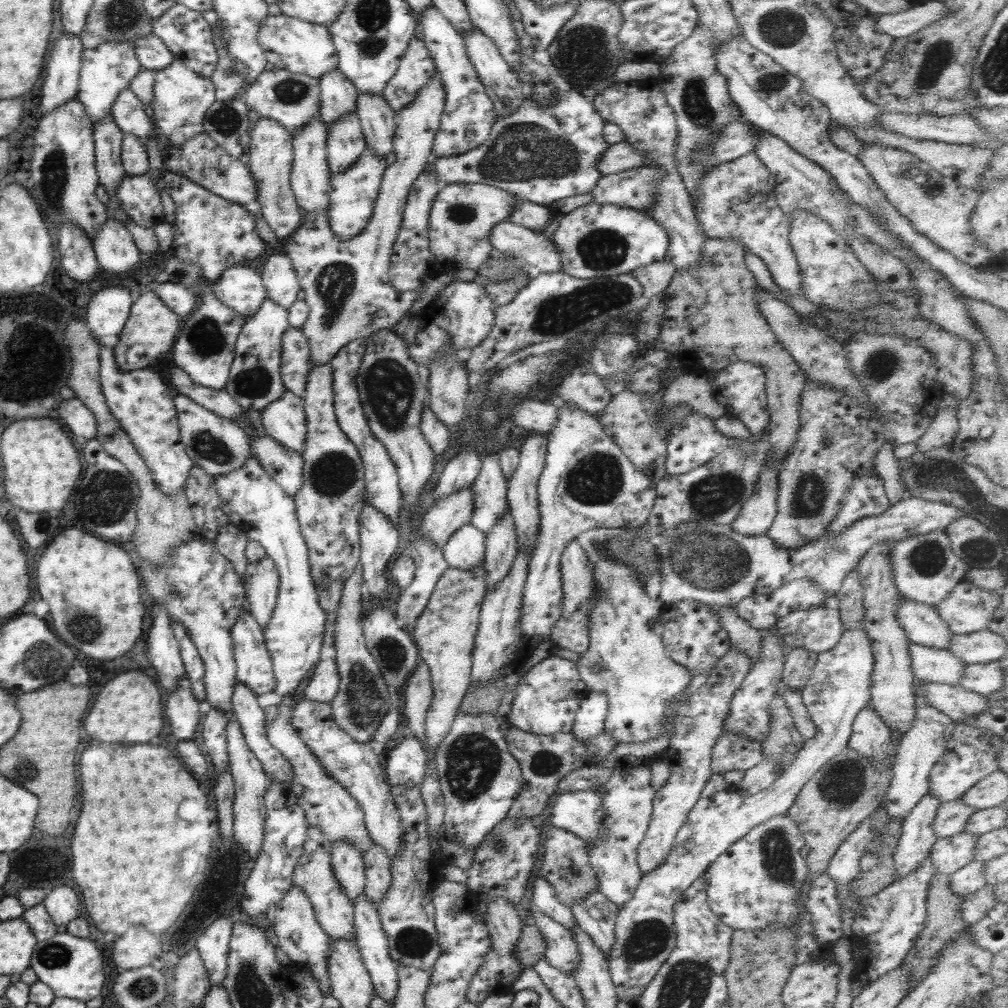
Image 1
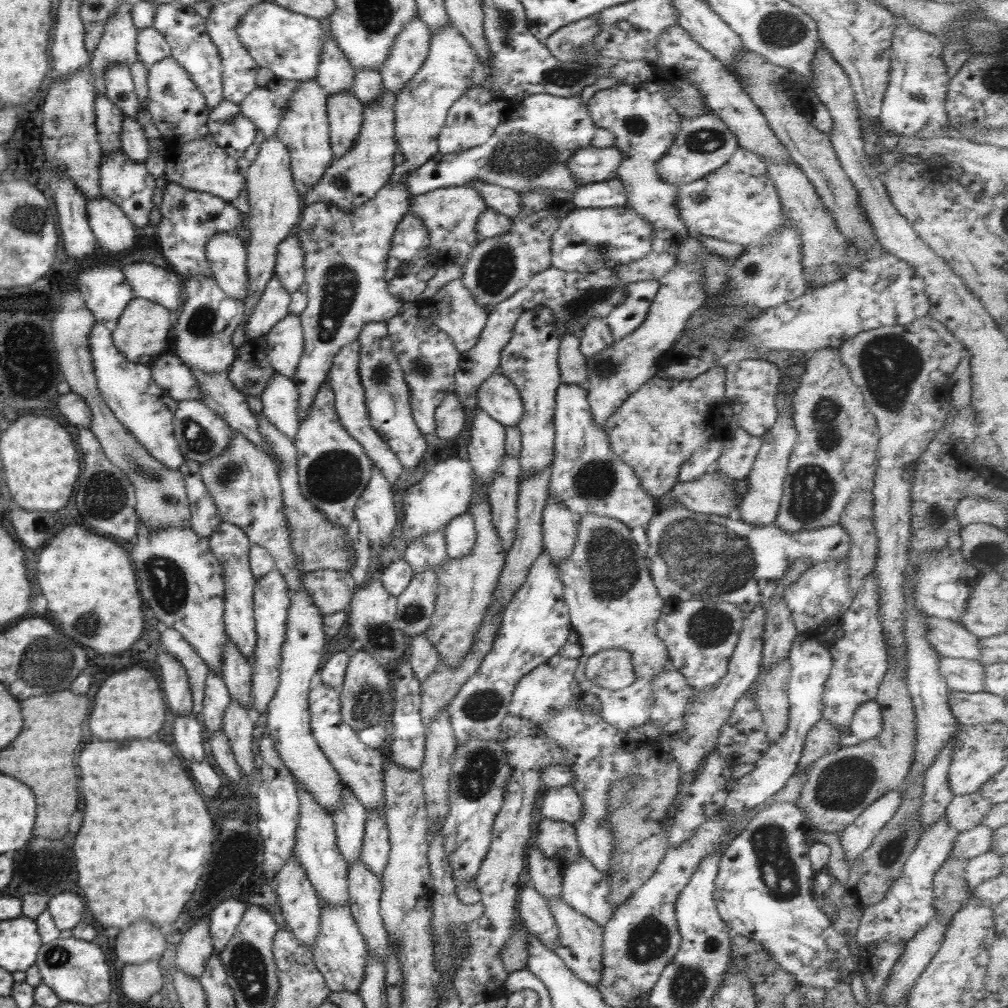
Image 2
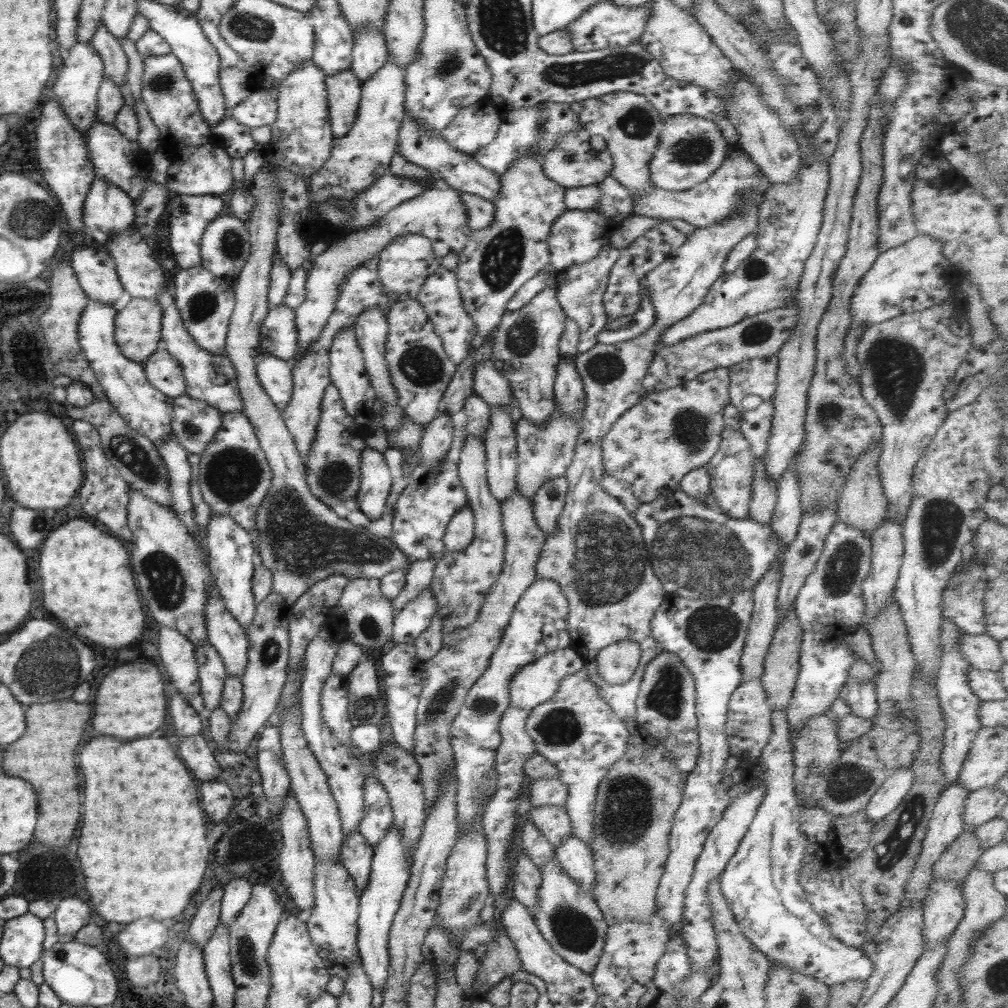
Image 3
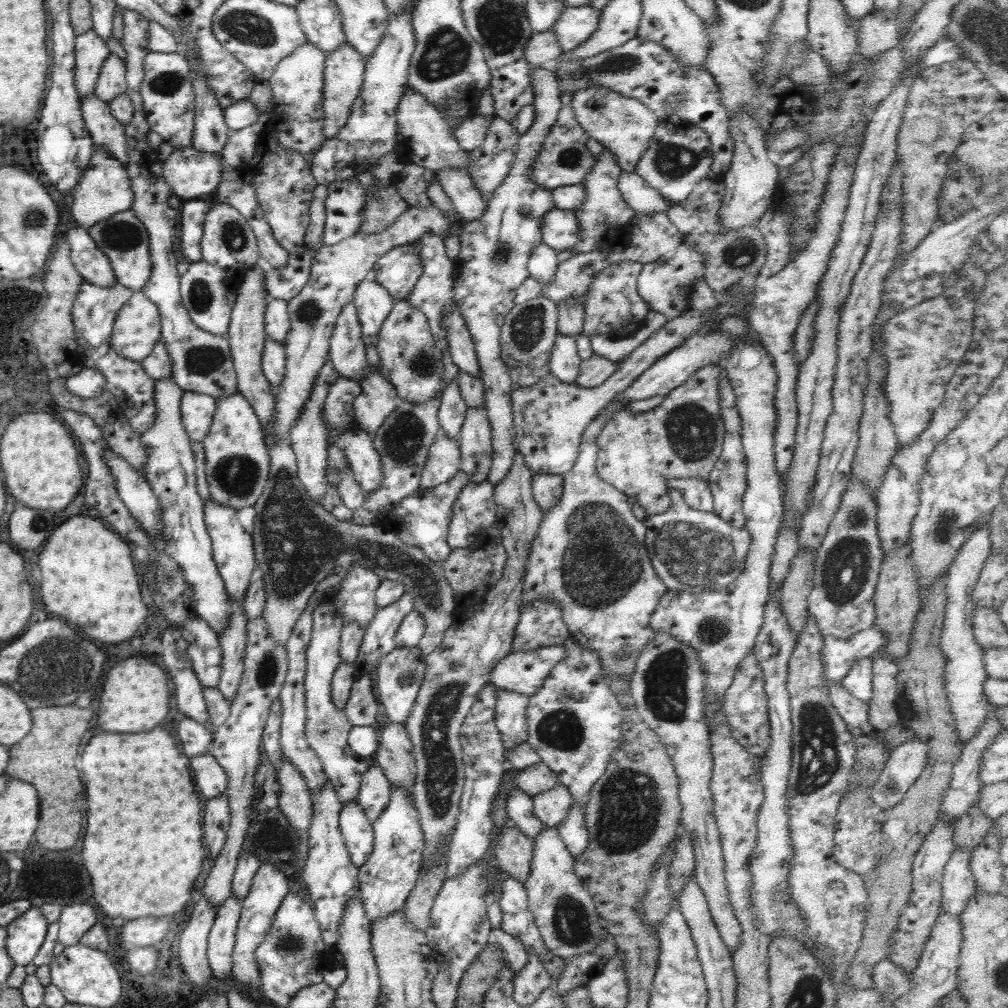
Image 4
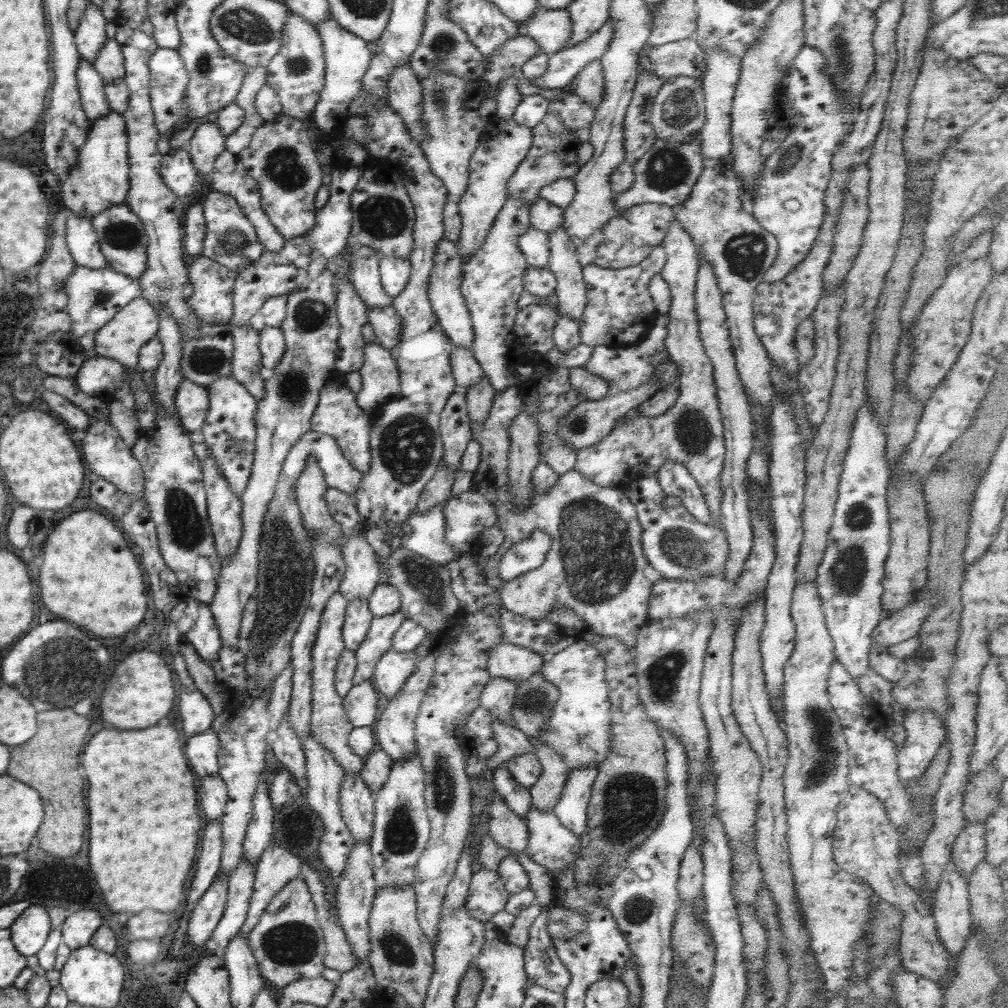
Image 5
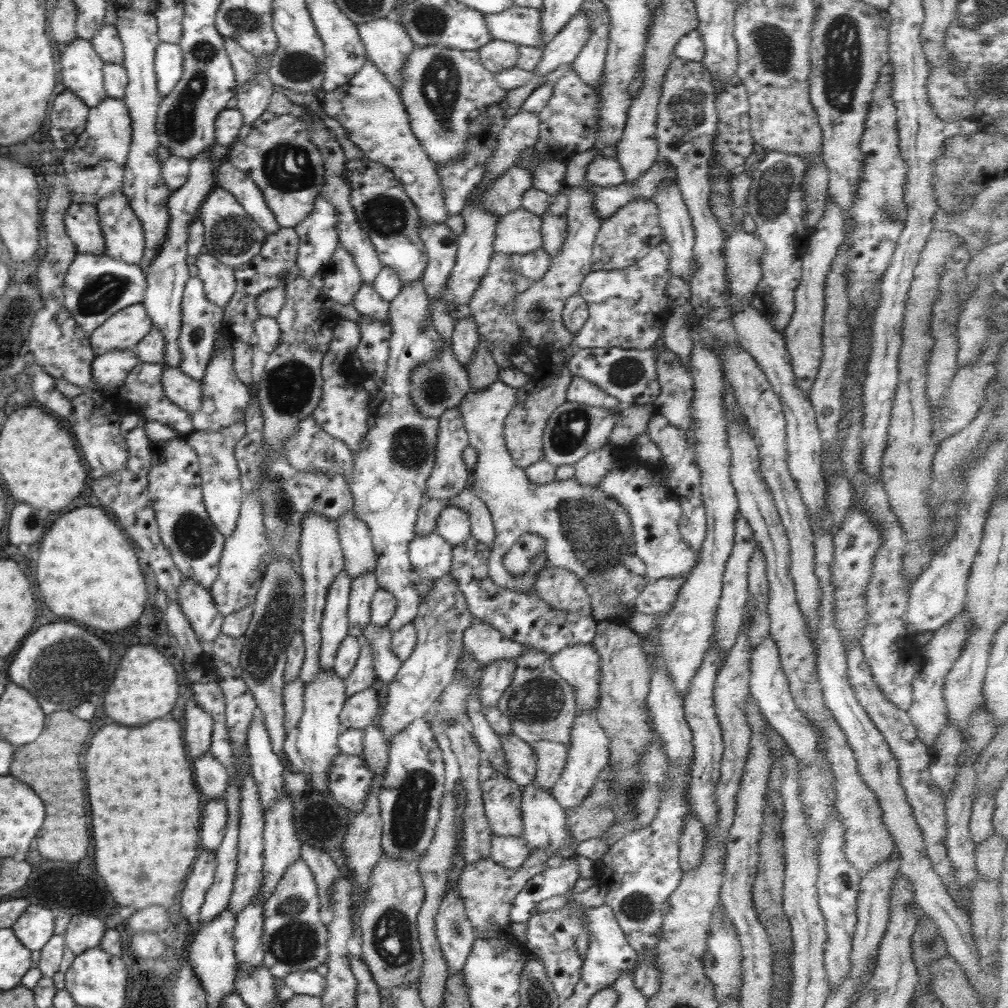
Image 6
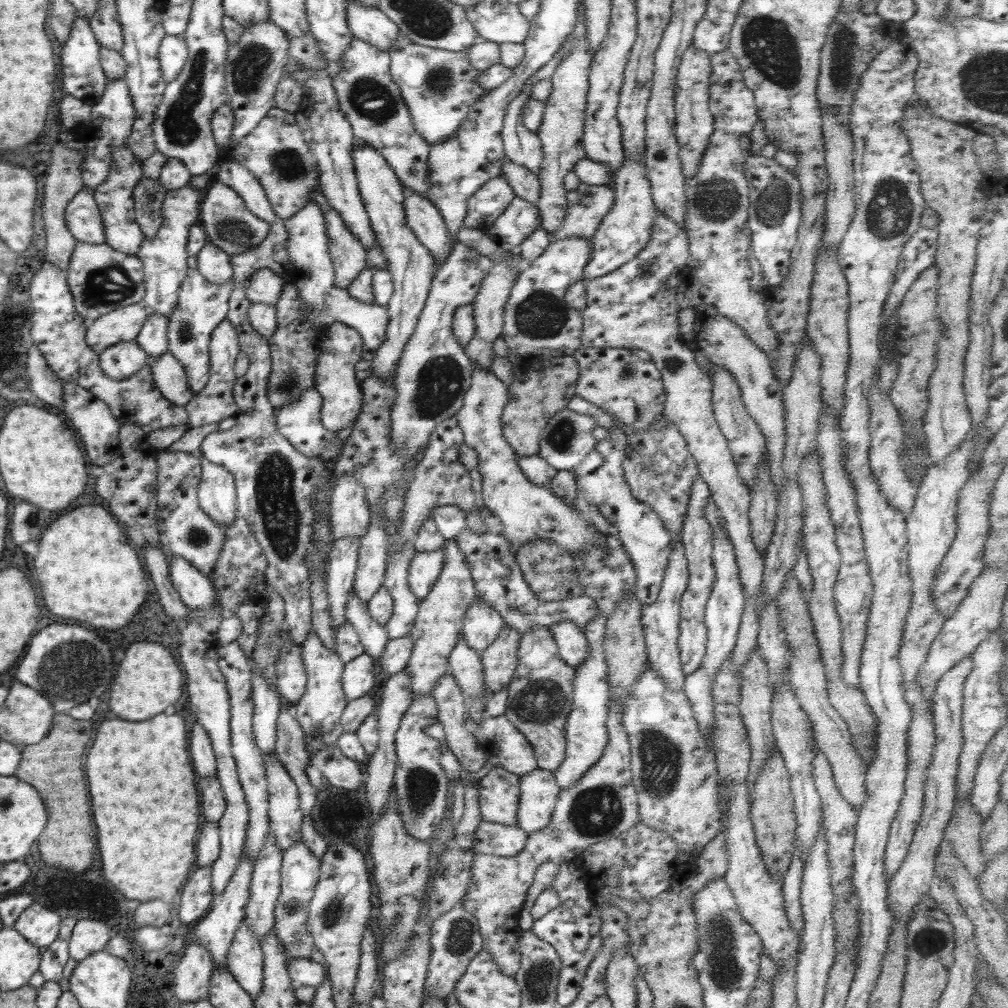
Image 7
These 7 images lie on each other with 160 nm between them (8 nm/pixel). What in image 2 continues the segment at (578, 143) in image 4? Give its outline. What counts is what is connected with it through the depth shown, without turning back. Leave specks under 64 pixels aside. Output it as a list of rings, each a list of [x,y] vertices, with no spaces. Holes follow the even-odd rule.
[[[590,144],[572,155],[569,169],[580,186],[616,177],[620,163],[621,154],[616,147],[596,148]]]

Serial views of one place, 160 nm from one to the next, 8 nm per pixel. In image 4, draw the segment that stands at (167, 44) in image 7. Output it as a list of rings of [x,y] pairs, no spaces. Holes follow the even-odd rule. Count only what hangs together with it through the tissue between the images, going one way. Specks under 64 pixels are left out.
[[[150,51],[143,60],[144,78],[139,90],[151,130],[174,148],[190,147],[193,143],[195,92],[193,74],[187,59],[179,53]]]

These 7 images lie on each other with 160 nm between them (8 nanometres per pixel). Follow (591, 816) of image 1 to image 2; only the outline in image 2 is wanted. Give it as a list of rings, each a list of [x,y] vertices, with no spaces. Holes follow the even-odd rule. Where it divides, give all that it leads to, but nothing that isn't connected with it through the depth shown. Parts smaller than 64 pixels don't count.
[[[555,786],[546,788],[542,798],[542,817],[576,825],[582,815],[582,799],[574,787]]]

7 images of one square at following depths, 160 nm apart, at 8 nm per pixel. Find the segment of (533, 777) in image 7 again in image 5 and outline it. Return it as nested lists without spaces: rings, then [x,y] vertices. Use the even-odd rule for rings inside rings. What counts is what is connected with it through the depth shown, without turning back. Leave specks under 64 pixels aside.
[[[531,805],[524,820],[529,832],[525,853],[534,862],[545,866],[552,876],[559,876],[567,864],[574,862],[580,850],[580,837],[564,827],[550,810],[539,810]]]

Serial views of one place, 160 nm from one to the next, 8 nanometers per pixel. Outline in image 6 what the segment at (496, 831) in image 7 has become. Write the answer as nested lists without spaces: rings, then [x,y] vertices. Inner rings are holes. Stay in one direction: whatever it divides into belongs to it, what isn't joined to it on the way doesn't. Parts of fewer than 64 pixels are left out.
[[[494,834],[491,840],[490,858],[504,868],[518,870],[528,858],[531,849],[522,837]]]

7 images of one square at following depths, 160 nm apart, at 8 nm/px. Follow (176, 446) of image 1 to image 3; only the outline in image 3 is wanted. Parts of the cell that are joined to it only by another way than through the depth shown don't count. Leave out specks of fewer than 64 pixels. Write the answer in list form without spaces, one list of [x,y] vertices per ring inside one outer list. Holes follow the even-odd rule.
[[[89,298],[78,325],[82,357],[89,362],[107,399],[124,422],[127,422],[130,428],[147,436],[156,446],[171,433],[174,398],[162,394],[148,382],[143,363],[126,358],[119,350],[115,342],[116,313],[112,304]]]

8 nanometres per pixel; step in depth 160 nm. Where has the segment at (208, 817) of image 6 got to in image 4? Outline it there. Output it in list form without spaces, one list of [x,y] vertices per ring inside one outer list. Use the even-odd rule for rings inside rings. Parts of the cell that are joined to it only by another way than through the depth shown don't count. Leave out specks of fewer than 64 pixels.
[[[211,754],[192,758],[190,766],[192,766],[192,772],[196,776],[194,782],[206,798],[216,798],[224,794],[228,784],[228,775]]]

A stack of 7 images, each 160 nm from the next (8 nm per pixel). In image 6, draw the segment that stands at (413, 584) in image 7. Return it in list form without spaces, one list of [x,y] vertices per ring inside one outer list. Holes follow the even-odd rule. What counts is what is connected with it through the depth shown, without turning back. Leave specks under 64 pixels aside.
[[[436,531],[416,534],[408,543],[408,554],[418,579],[436,582],[451,572],[453,546]]]

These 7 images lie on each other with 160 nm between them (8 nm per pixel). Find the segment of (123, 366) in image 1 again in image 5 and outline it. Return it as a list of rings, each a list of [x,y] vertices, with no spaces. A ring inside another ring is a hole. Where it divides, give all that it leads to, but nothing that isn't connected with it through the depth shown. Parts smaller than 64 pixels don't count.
[[[141,296],[131,300],[126,306],[123,306],[112,320],[109,320],[94,338],[94,352],[98,355],[113,358],[120,364],[134,368],[139,361],[140,349],[148,340],[155,337],[159,329],[159,316],[157,310],[149,302],[146,302]]]

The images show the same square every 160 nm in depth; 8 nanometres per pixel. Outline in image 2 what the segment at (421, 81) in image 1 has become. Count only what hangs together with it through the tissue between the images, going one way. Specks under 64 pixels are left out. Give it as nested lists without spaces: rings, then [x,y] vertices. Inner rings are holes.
[[[415,14],[396,37],[386,62],[380,67],[383,88],[397,95],[424,64],[430,41],[427,24]]]

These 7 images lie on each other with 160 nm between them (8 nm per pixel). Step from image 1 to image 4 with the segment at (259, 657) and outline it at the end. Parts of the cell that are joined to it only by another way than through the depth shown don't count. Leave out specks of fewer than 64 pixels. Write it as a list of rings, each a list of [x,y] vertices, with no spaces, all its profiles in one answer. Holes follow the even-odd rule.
[[[211,496],[204,502],[205,525],[212,541],[214,562],[223,578],[229,598],[240,600],[243,604],[244,594],[249,587],[249,578],[256,569],[256,564],[252,535],[240,525],[236,512],[233,507],[220,506]]]

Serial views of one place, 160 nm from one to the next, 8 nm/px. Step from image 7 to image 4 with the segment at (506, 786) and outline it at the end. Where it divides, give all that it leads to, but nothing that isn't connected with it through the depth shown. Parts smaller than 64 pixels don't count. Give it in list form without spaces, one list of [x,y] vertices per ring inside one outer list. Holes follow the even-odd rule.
[[[508,820],[501,830],[494,854],[498,866],[506,876],[513,876],[525,883],[532,864],[533,839],[522,834],[520,829],[512,824],[512,820]]]

